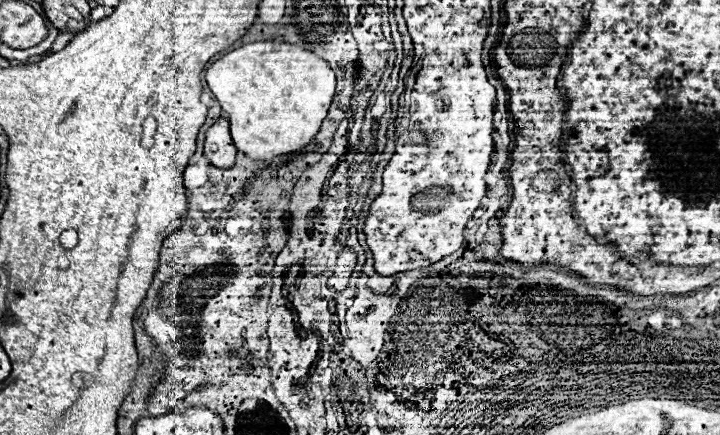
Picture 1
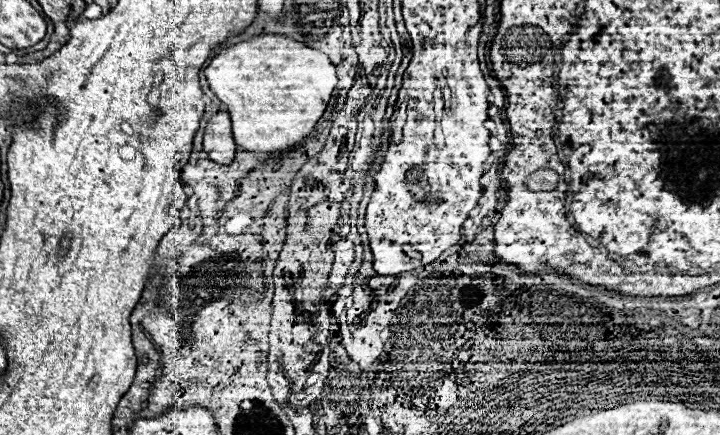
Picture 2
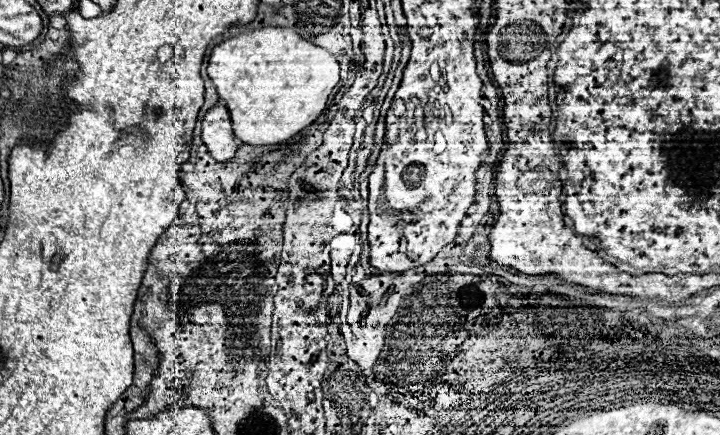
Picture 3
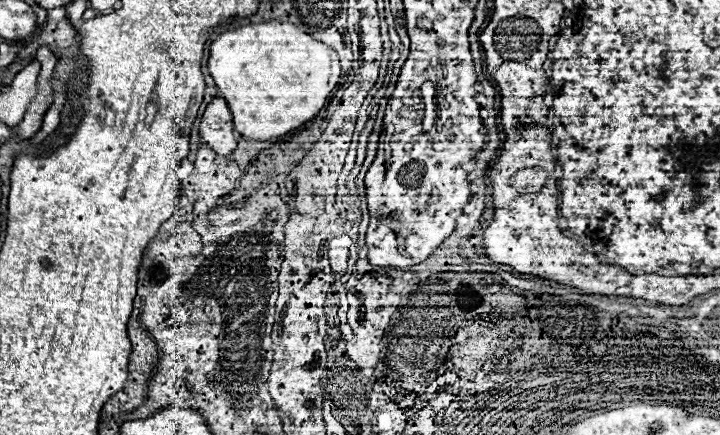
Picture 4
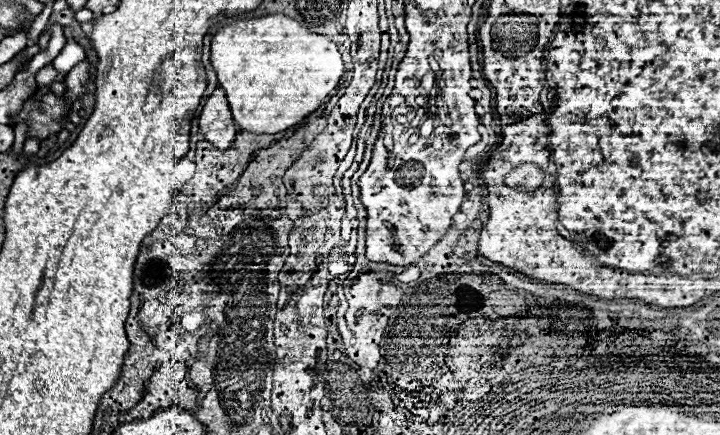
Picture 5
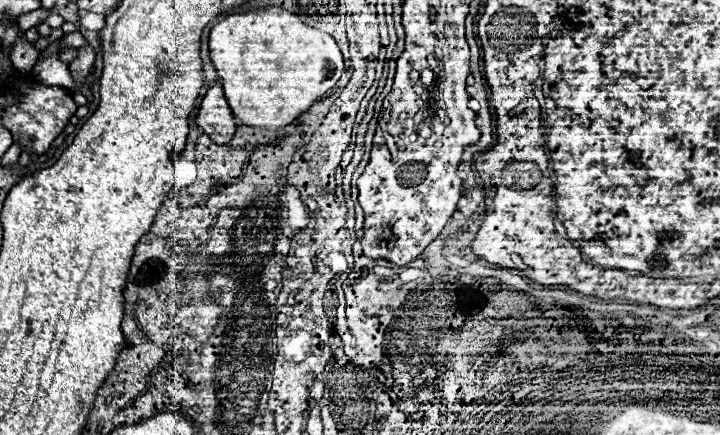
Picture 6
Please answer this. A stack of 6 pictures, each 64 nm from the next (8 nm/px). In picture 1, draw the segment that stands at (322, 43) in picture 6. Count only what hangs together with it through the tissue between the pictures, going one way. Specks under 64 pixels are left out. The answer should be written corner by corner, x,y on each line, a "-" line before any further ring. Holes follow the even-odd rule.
272,40
250,42
224,54
206,70
206,82
220,102
222,112
228,116
228,120
232,120
232,138
238,152
246,154
248,158
266,162
280,154
298,152
310,144
320,130
320,124
326,118
332,96
336,92
334,70
326,64
324,58
296,44
274,44

